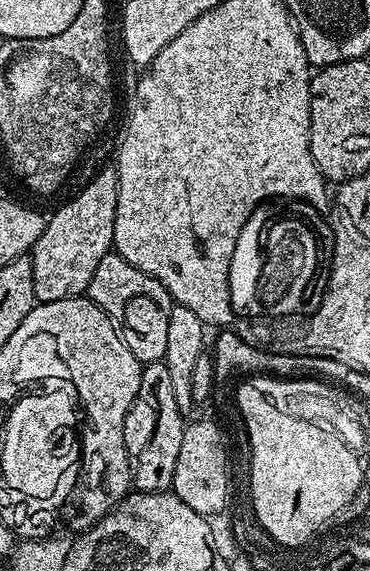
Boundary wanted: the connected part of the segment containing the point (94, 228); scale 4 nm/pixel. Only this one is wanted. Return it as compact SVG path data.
M105 168L74 200L69 200L57 213L48 217L43 234L33 243L31 259L35 274L35 301L42 304L81 298L89 291L89 283L99 262L113 248L113 219L117 217L117 169Z

